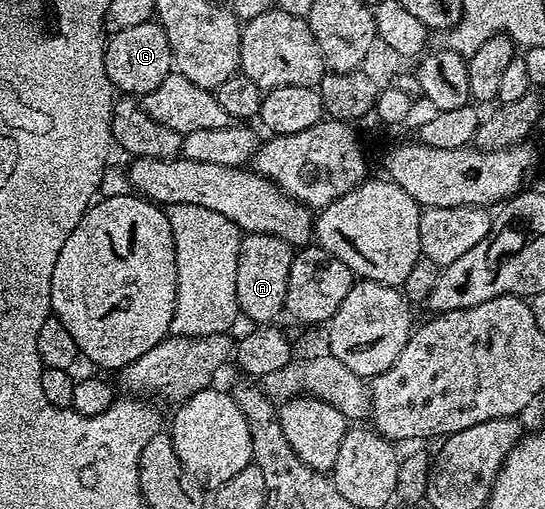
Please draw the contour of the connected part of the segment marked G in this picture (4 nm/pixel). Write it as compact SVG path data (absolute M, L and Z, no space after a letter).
M153 19L138 23L138 27L126 27L126 31L111 34L104 46L104 66L117 94L143 99L150 91L154 91L154 87L158 87L174 69L170 43L160 22Z

